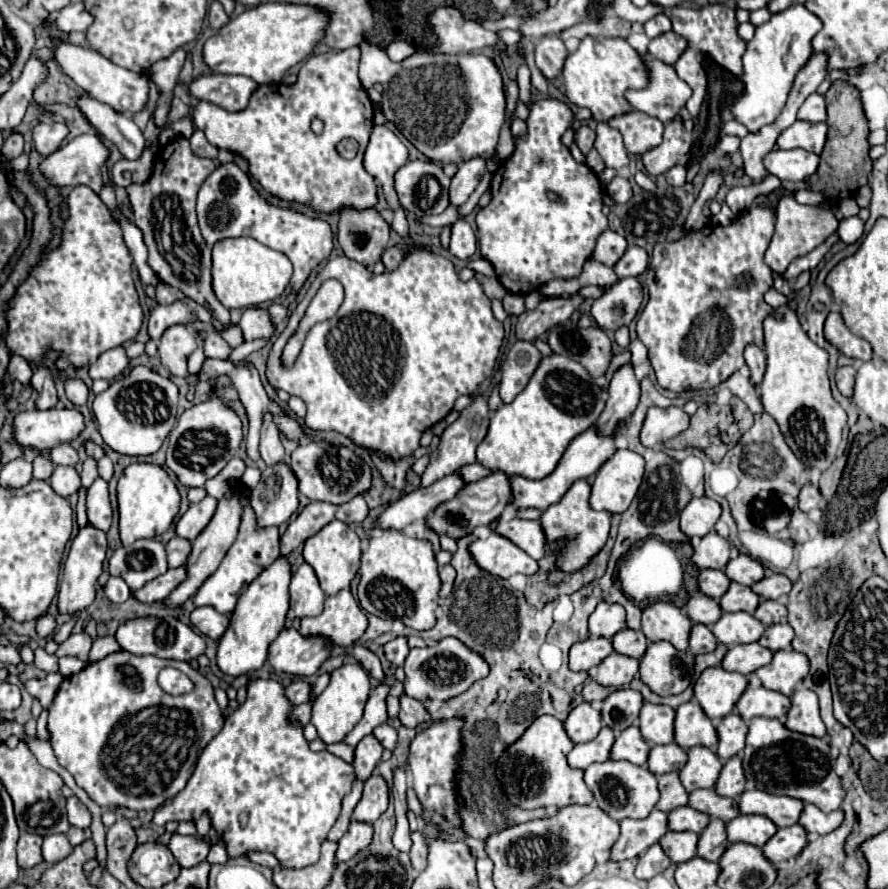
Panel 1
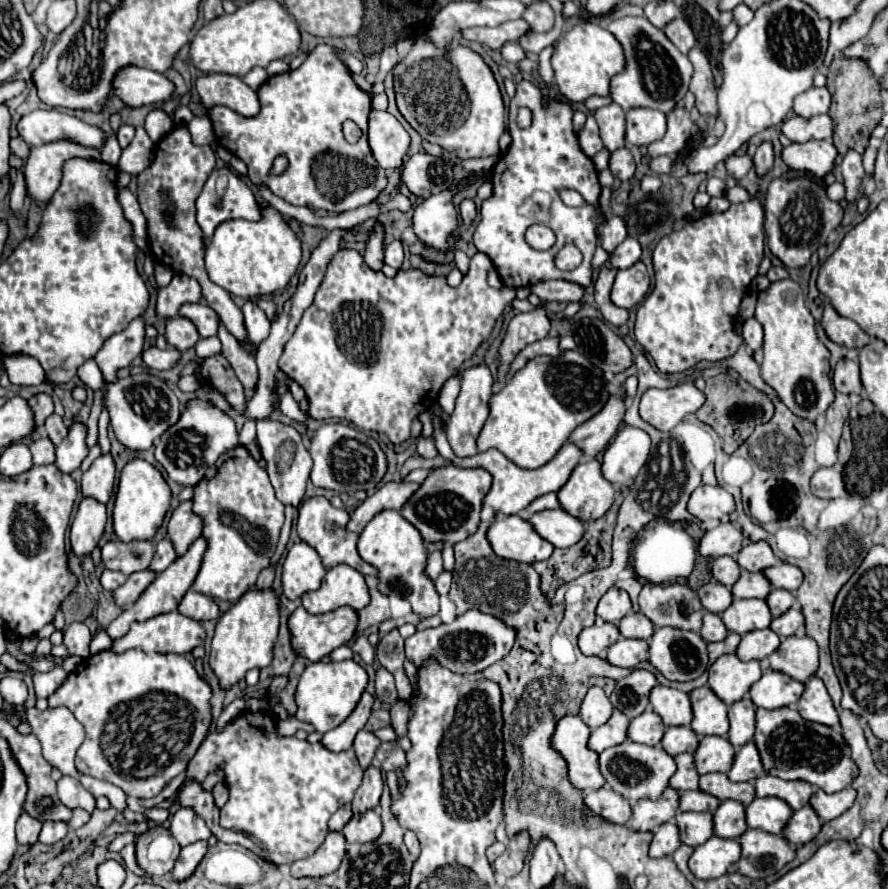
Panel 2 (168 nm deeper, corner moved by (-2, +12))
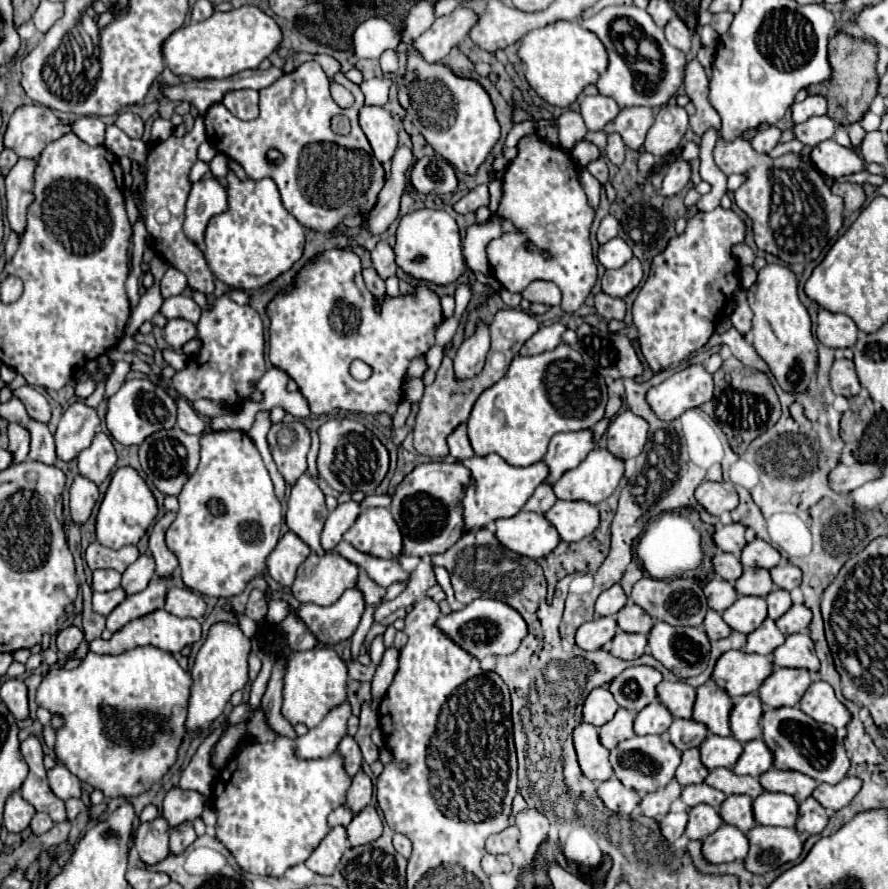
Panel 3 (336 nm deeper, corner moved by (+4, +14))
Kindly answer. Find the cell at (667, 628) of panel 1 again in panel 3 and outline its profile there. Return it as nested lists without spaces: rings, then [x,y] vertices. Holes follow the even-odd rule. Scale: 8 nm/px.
[[[643,576],[631,592],[631,602],[641,606],[653,620],[667,622],[671,626],[701,626],[705,612],[707,612],[707,600],[697,582],[691,578],[677,578],[677,580],[653,580],[649,576]]]

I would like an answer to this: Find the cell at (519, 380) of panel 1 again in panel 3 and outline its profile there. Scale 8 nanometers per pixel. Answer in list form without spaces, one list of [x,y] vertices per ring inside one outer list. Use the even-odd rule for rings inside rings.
[[[555,322],[551,326],[541,326],[535,336],[531,336],[523,348],[519,350],[521,356],[535,356],[535,354],[543,354],[547,350],[553,350],[555,346],[559,346],[561,342],[561,334],[565,332],[565,326]]]

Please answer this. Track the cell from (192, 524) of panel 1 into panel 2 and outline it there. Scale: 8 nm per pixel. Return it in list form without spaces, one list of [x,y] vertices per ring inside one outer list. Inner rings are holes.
[[[181,502],[167,524],[167,540],[173,544],[177,558],[183,556],[199,536],[199,518],[191,514],[191,502]]]

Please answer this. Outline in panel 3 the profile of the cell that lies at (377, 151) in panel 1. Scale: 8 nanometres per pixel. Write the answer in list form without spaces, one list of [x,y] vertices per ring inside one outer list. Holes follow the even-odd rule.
[[[363,106],[359,112],[359,124],[373,148],[375,158],[385,164],[397,150],[397,126],[393,116],[379,106]]]

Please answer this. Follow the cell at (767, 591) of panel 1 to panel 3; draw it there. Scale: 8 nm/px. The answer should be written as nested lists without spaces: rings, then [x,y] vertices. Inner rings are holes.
[[[781,562],[781,564],[777,564],[777,568],[771,568],[769,572],[771,572],[773,584],[777,588],[793,590],[801,584],[801,570],[789,562]]]

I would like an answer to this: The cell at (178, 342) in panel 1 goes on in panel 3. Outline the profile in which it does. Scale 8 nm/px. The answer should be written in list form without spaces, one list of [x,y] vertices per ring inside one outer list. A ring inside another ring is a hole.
[[[181,318],[167,320],[167,324],[163,328],[163,338],[173,350],[181,350],[181,346],[185,342],[189,342],[191,338],[195,338],[195,334],[197,334],[195,324],[189,320],[181,320]]]

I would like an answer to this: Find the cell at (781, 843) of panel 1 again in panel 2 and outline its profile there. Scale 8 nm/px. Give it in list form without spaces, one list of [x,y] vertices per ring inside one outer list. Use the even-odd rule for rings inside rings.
[[[807,804],[807,806],[803,806],[801,810],[797,810],[797,812],[791,816],[789,824],[785,826],[783,836],[785,836],[793,846],[799,846],[799,844],[811,842],[811,840],[819,834],[821,826],[823,826],[823,822],[819,820],[817,812],[813,810],[811,804]]]

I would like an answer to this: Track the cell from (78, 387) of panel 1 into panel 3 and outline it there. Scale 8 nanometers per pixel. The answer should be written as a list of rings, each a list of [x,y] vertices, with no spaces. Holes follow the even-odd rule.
[[[89,378],[87,382],[79,382],[79,384],[75,386],[75,396],[77,396],[79,400],[85,400],[93,390],[95,390],[95,380]]]

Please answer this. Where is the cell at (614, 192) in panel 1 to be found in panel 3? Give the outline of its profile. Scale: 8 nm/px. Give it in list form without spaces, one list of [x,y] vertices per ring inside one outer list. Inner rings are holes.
[[[609,134],[607,138],[607,158],[615,164],[615,166],[621,166],[623,160],[625,160],[625,144],[621,140],[619,134]]]

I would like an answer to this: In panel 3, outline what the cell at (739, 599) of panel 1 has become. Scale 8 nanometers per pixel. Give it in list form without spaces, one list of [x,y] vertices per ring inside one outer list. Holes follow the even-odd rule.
[[[745,568],[741,578],[735,582],[739,596],[767,596],[773,590],[769,570],[765,568]]]

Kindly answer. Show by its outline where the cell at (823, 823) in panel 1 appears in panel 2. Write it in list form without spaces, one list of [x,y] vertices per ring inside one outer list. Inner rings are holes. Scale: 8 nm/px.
[[[851,786],[843,788],[841,792],[835,792],[835,794],[827,794],[823,790],[817,790],[811,796],[809,804],[815,808],[815,812],[819,814],[819,818],[823,822],[829,822],[829,820],[841,816],[845,810],[849,810],[855,802],[855,796],[857,796],[857,792]]]

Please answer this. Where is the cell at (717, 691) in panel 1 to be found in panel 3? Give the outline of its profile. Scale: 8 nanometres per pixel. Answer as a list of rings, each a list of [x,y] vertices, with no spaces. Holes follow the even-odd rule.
[[[729,650],[717,660],[711,678],[721,690],[729,692],[731,698],[739,698],[757,692],[769,674],[771,662],[765,656]]]

